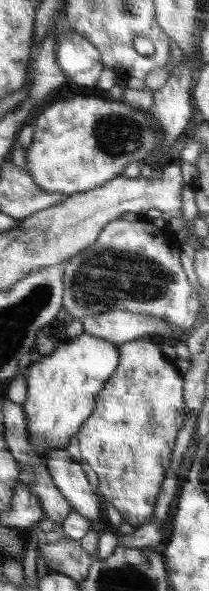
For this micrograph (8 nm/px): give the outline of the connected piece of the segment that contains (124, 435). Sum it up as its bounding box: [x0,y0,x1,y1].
[77,338,184,527]

